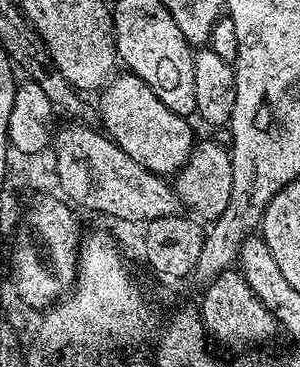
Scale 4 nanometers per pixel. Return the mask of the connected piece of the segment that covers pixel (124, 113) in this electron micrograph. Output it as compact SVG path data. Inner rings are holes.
M117 73L108 85L99 91L98 120L100 118L104 124L104 126L102 125L103 133L116 142L118 148L122 148L122 152L126 152L126 156L130 156L130 160L138 160L138 164L142 164L142 168L161 176L175 175L186 164L194 145L192 126L188 123L191 121L185 115L173 114L170 108L166 108L166 104L162 104L162 100L158 100L158 96L154 96L151 88L137 74L123 73Z

